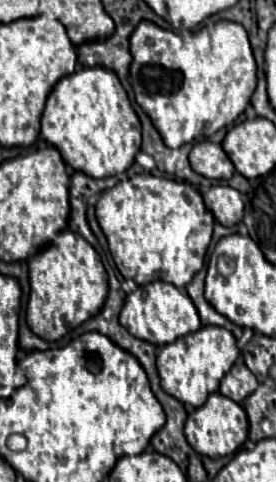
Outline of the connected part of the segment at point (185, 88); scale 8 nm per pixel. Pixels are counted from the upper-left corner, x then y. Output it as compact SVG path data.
M140 22L130 36L130 80L136 94L136 102L150 116L168 148L178 148L194 138L208 138L244 112L250 96L256 90L256 60L248 42L248 34L242 24L216 22L212 28L202 28L188 36L178 36L170 30L158 28L152 22Z

